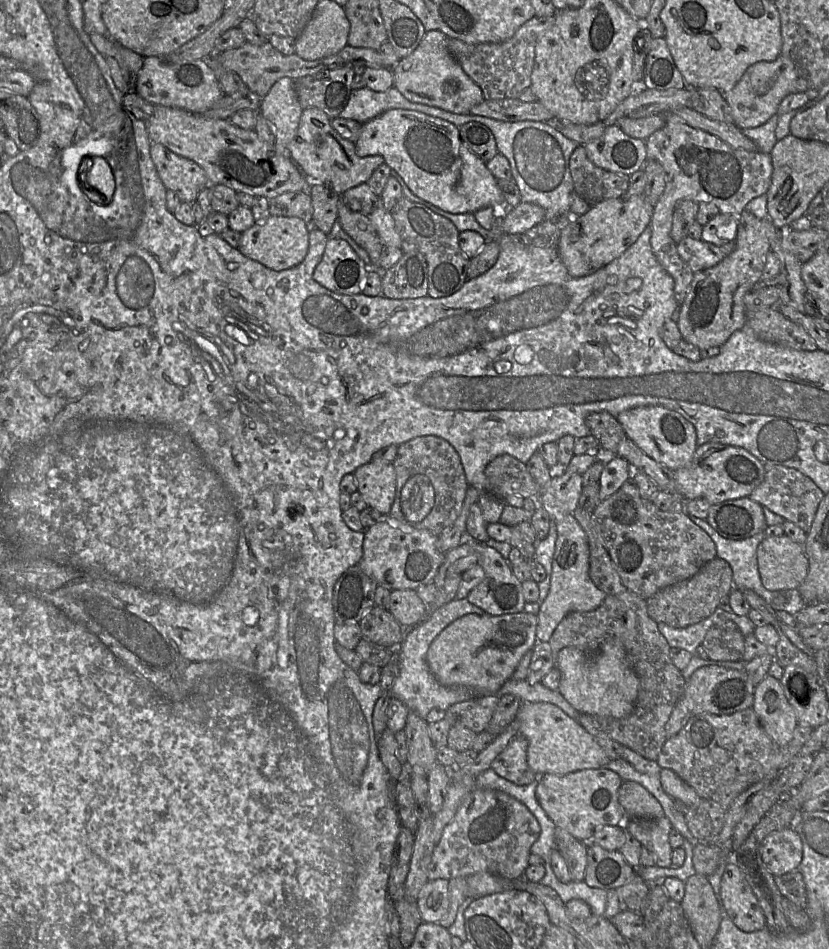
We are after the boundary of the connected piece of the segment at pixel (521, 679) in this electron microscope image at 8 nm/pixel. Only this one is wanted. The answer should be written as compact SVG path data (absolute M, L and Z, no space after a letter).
M532 649L525 653L512 678L507 680L495 695L499 698L505 694L515 695L522 701L522 705L537 702L551 703L577 721L580 712L558 690L546 688L541 682L530 684L527 681L531 657Z

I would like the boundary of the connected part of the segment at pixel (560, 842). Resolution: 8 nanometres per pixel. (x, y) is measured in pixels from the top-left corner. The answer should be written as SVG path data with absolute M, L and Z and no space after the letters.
M562 828L555 829L556 849L565 859L573 881L584 881L588 844L576 839Z

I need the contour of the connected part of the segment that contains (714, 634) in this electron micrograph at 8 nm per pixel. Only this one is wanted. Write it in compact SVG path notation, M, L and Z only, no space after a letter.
M732 621L724 625L713 625L700 646L702 659L713 661L742 660L745 649L745 636Z

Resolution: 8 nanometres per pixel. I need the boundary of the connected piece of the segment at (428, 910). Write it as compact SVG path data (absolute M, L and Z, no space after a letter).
M449 880L428 881L419 892L416 903L422 922L438 923L449 911Z

